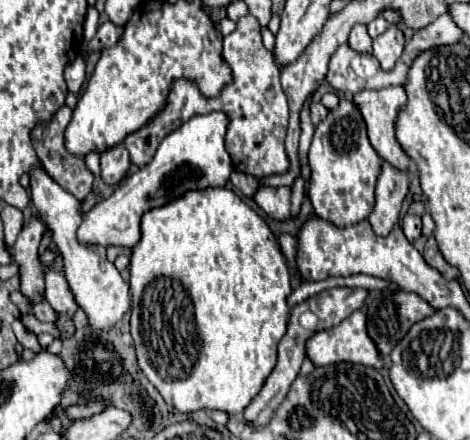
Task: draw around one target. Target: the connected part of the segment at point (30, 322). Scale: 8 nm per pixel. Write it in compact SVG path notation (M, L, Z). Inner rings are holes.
M33 314L22 315L21 321L29 331L33 331L33 333L36 335L40 334L40 332L50 333L54 337L57 337L57 335L59 335L59 329L57 329L55 323L40 322Z

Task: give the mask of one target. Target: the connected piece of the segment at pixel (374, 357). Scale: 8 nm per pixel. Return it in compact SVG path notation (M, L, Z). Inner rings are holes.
M355 311L351 313L339 327L321 331L319 335L313 335L307 341L307 357L317 365L331 365L331 363L341 363L341 361L349 361L349 363L361 363L367 367L375 367L375 369L383 369L385 361L379 355L377 345L371 341L371 337L367 335L367 317L363 311Z

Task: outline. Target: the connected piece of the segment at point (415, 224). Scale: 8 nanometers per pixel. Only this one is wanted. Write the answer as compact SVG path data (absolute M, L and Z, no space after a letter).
M405 215L401 227L403 227L405 237L413 243L421 235L421 217L419 215Z

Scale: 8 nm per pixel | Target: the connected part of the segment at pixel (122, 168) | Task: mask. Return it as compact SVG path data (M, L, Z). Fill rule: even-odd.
M123 145L111 147L105 153L101 153L101 179L107 185L117 185L129 171L131 161L129 153Z

